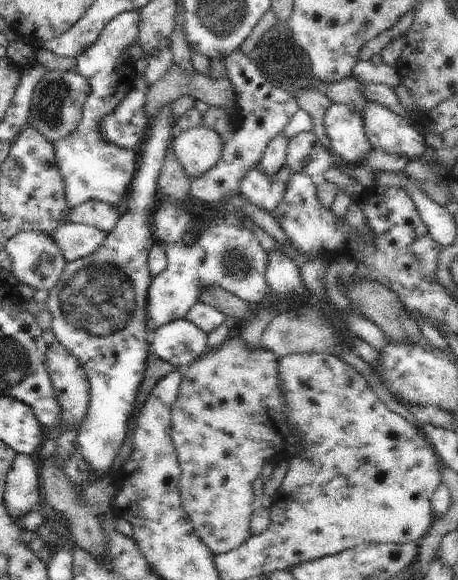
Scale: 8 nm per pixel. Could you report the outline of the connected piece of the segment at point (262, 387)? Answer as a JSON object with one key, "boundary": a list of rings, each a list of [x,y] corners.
{"boundary":[[[239,336],[226,339],[222,345],[216,348],[209,348],[200,359],[183,368],[180,391],[171,411],[171,438],[176,451],[178,451],[178,463],[180,463],[180,469],[182,469],[179,490],[183,508],[191,519],[194,531],[198,534],[200,541],[215,556],[238,549],[252,537],[252,533],[250,533],[250,518],[254,511],[252,507],[254,501],[253,492],[259,487],[261,471],[264,471],[264,463],[270,463],[270,465],[276,467],[281,461],[292,459],[288,454],[290,451],[300,451],[300,433],[296,433],[296,431],[292,431],[288,427],[288,413],[284,411],[284,393],[282,393],[282,381],[280,381],[280,373],[278,373],[278,363],[280,363],[280,357],[276,353],[263,346],[258,347],[258,349],[252,349]]]}

